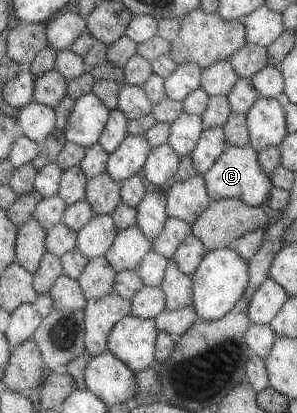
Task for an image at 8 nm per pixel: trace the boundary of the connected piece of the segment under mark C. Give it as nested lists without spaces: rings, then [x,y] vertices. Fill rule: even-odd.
[[[249,145],[227,147],[202,176],[207,196],[211,201],[233,197],[249,206],[259,206],[268,199],[268,192],[272,186],[268,176],[260,170],[255,149]]]

